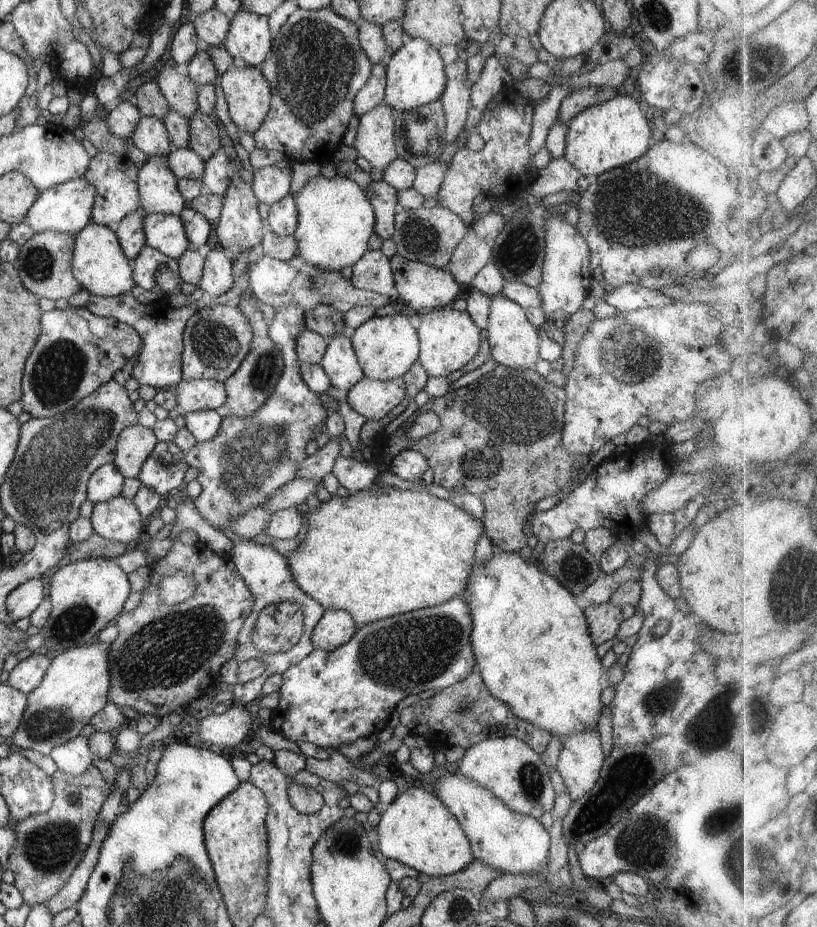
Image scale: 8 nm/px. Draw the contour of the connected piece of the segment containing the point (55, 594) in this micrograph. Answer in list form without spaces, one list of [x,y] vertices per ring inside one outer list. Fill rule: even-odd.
[[[96,557],[62,565],[54,572],[50,586],[48,586],[48,592],[50,592],[48,598],[51,602],[51,613],[44,626],[40,628],[40,634],[45,640],[43,651],[56,650],[56,652],[62,652],[92,642],[102,629],[113,624],[117,616],[124,612],[122,606],[124,606],[124,602],[126,602],[126,598],[130,596],[132,590],[130,583],[128,583],[127,574],[123,571],[123,568],[120,568],[115,559]]]

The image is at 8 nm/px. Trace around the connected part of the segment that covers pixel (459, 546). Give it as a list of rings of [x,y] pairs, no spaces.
[[[384,487],[381,490],[364,489],[351,493],[346,498],[334,495],[330,500],[324,501],[317,510],[303,508],[306,516],[305,529],[306,537],[299,546],[290,554],[289,565],[299,587],[305,593],[312,595],[324,608],[338,610],[344,609],[355,620],[356,626],[360,628],[364,624],[373,623],[394,615],[401,615],[418,609],[433,607],[450,599],[454,596],[462,596],[467,590],[467,578],[470,576],[475,565],[475,548],[478,539],[485,534],[483,522],[480,518],[473,517],[463,508],[455,505],[450,500],[440,499],[422,491],[411,491]]]

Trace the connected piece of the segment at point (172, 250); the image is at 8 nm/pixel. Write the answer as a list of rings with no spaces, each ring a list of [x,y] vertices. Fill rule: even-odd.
[[[146,213],[144,216],[146,245],[174,260],[190,248],[180,216]]]

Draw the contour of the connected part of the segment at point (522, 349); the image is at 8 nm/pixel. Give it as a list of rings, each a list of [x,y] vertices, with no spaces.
[[[503,295],[491,299],[490,316],[488,316],[488,342],[491,355],[500,365],[513,368],[516,371],[535,369],[539,359],[540,335],[539,329],[527,320],[525,309],[508,300]]]

